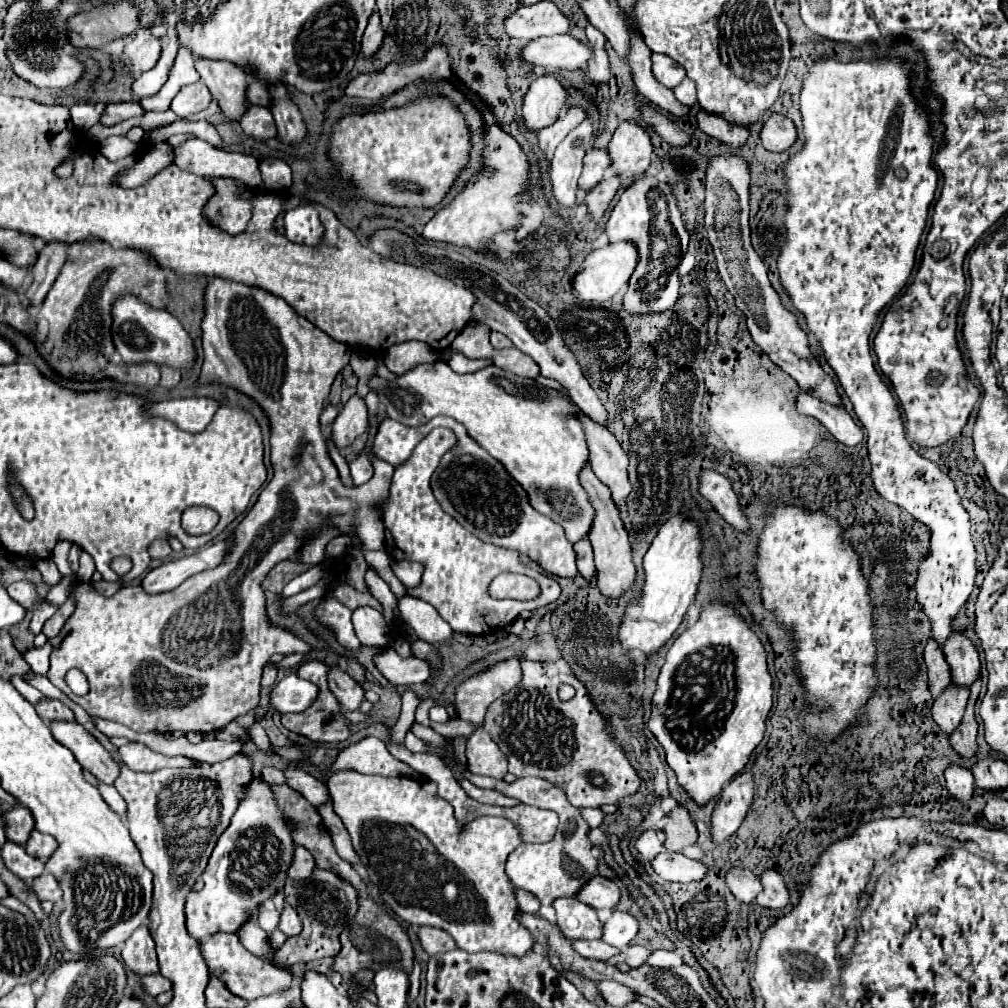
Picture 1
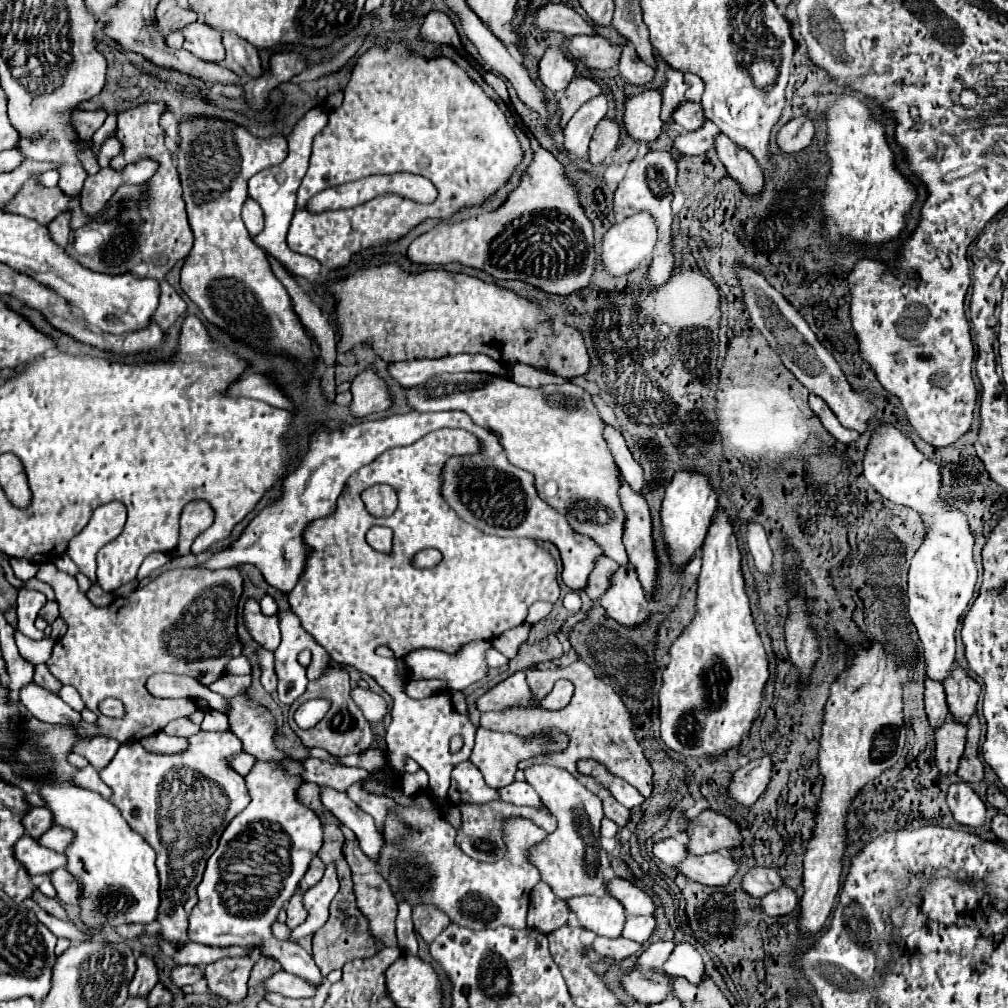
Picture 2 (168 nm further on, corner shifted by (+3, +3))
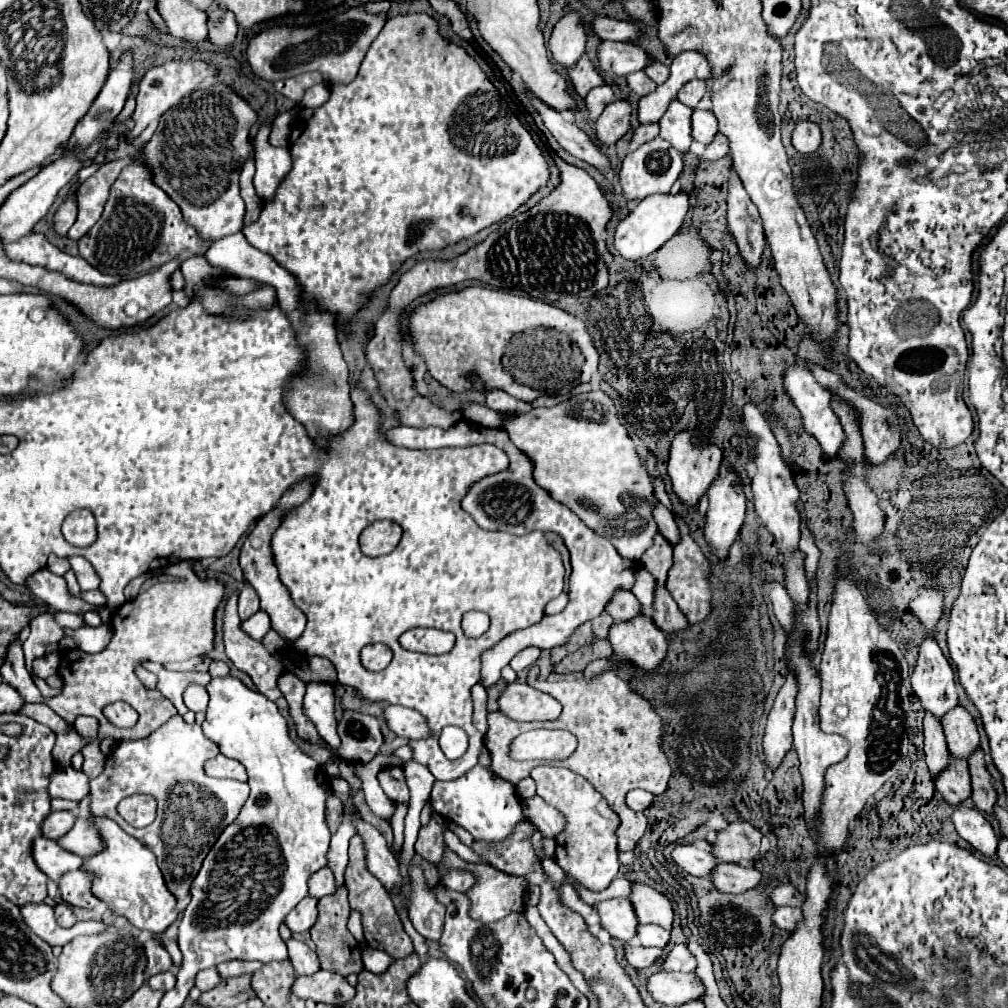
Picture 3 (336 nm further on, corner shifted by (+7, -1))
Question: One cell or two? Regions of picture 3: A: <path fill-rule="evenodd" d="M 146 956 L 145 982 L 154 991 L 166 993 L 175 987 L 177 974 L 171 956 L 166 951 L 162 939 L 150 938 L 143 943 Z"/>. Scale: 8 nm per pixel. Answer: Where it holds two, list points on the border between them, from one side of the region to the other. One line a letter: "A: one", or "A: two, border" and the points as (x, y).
A: two, border (173, 969), (159, 972), (146, 982)

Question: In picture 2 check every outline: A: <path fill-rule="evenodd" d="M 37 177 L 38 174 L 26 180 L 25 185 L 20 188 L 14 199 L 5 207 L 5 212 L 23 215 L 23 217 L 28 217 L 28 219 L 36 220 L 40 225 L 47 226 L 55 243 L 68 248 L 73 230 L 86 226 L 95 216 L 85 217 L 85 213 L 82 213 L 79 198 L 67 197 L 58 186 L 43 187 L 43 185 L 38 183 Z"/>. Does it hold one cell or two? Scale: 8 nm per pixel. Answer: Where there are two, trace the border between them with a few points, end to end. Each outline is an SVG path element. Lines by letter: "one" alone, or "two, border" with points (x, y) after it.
A: two, border (47, 226), (58, 214), (66, 211), (70, 215), (70, 226), (73, 229)

